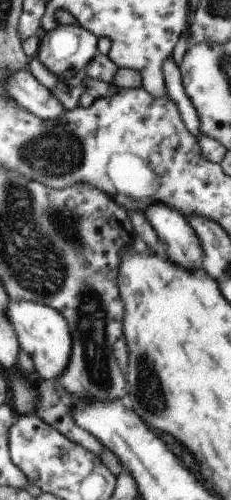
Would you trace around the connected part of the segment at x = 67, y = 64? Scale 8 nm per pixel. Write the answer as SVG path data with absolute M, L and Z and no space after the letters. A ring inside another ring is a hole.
M57 25L53 31L39 33L37 59L55 75L83 75L95 53L97 37L79 25Z

